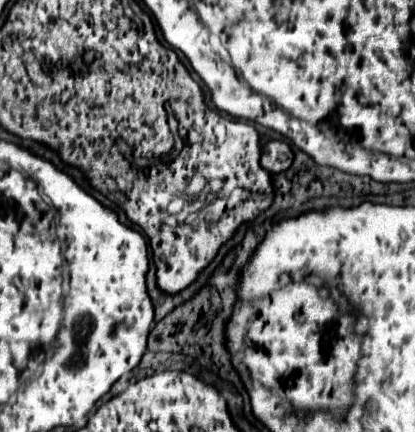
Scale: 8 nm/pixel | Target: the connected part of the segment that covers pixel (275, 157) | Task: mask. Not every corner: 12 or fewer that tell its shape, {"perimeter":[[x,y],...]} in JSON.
{"perimeter":[[272,140],[262,148],[260,164],[278,174],[290,168],[288,144]]}

